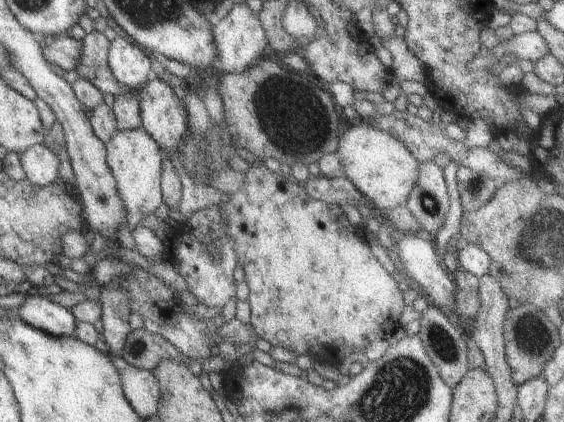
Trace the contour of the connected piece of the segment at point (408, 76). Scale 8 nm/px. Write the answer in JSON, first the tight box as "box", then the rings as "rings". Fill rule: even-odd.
{"box":[381,34,428,103],"rings":[[[393,34],[391,38],[381,40],[381,48],[389,50],[393,57],[393,64],[389,69],[390,80],[387,88],[382,92],[383,98],[393,103],[399,95],[399,82],[415,80],[424,84],[428,74],[426,73],[425,64],[409,50],[404,38],[399,38],[399,36]]]}

